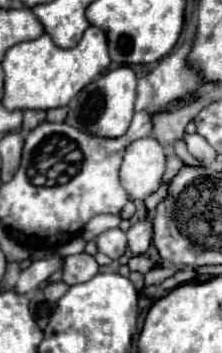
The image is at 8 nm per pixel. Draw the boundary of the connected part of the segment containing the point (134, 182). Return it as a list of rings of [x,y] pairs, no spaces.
[[[140,138],[126,148],[120,180],[132,200],[146,200],[154,194],[166,172],[166,152],[156,138]]]

